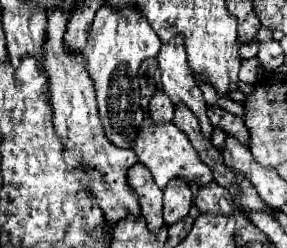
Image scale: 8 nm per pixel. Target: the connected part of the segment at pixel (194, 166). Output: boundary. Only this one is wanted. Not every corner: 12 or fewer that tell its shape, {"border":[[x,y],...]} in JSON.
{"border":[[146,118],[132,150],[162,190],[212,170],[174,124]]}

